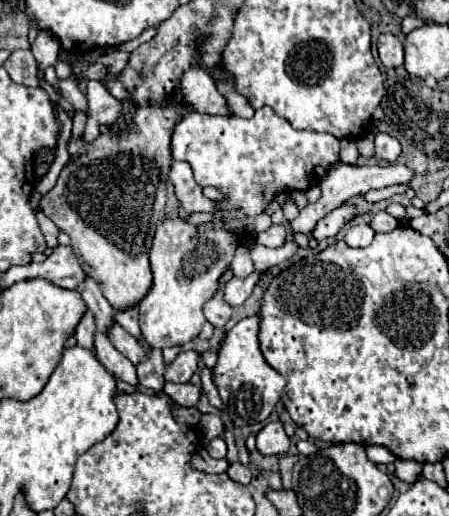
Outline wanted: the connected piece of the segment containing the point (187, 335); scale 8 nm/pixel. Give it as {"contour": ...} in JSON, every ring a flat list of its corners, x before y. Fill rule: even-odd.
{"contour":[[165,217,159,223,149,253,153,287,139,303,139,325,147,345,165,349,199,335,205,323,203,305,219,291,219,277,229,269,235,249,237,235,229,231,205,229,205,233,199,233,197,225,181,217]]}

